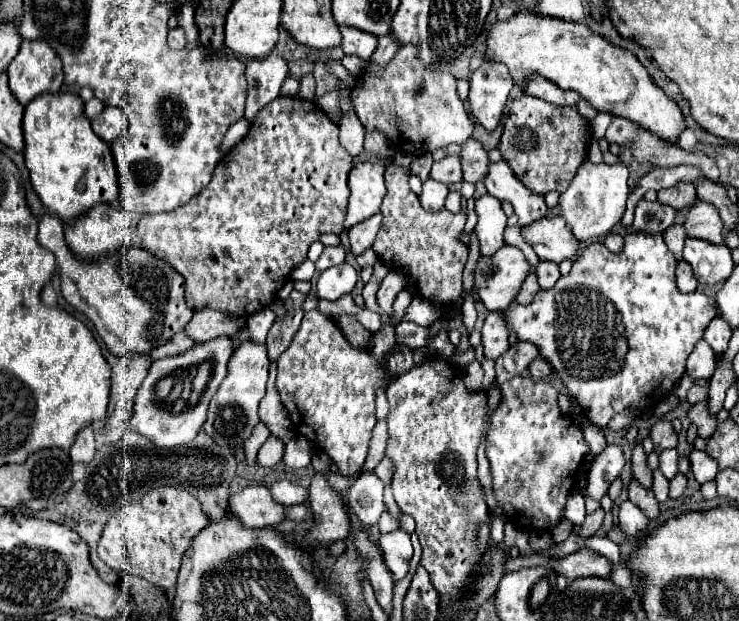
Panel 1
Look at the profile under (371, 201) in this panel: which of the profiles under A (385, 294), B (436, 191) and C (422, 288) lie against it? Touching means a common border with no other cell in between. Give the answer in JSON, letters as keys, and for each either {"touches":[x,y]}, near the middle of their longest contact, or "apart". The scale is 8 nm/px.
{"A":"apart","B":"apart","C":{"touches":[385,188]}}

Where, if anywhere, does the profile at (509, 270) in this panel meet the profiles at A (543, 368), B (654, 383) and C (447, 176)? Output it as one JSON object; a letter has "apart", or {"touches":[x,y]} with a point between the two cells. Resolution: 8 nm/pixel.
{"A":"apart","B":{"touches":[507,306]},"C":"apart"}

